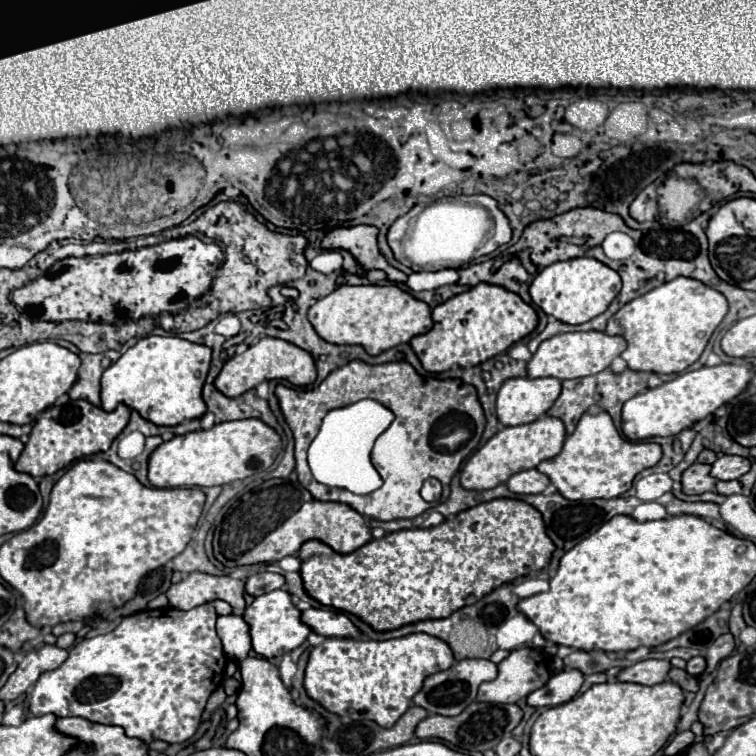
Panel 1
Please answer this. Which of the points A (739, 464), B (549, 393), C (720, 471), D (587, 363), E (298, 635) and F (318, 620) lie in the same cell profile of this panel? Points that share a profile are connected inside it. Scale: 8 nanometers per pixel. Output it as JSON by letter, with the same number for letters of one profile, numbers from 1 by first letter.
{"A":1,"B":2,"C":1,"D":3,"E":4,"F":5}

